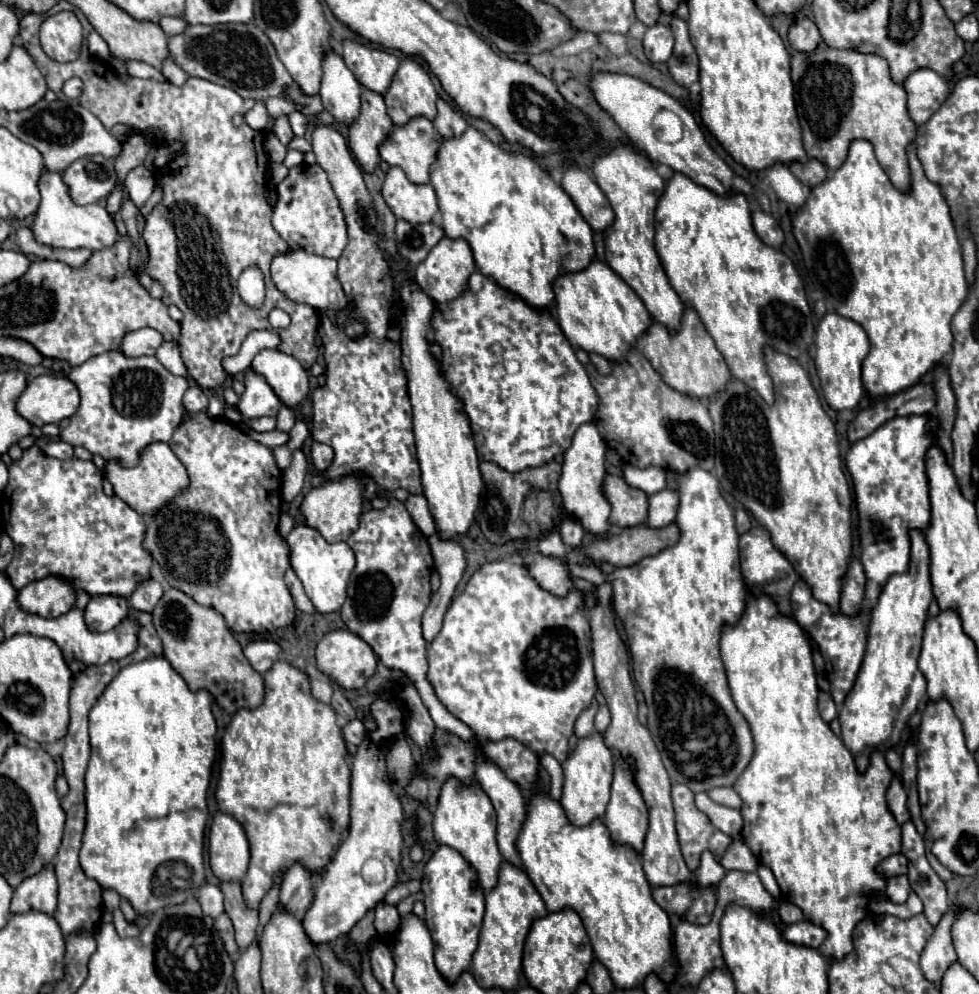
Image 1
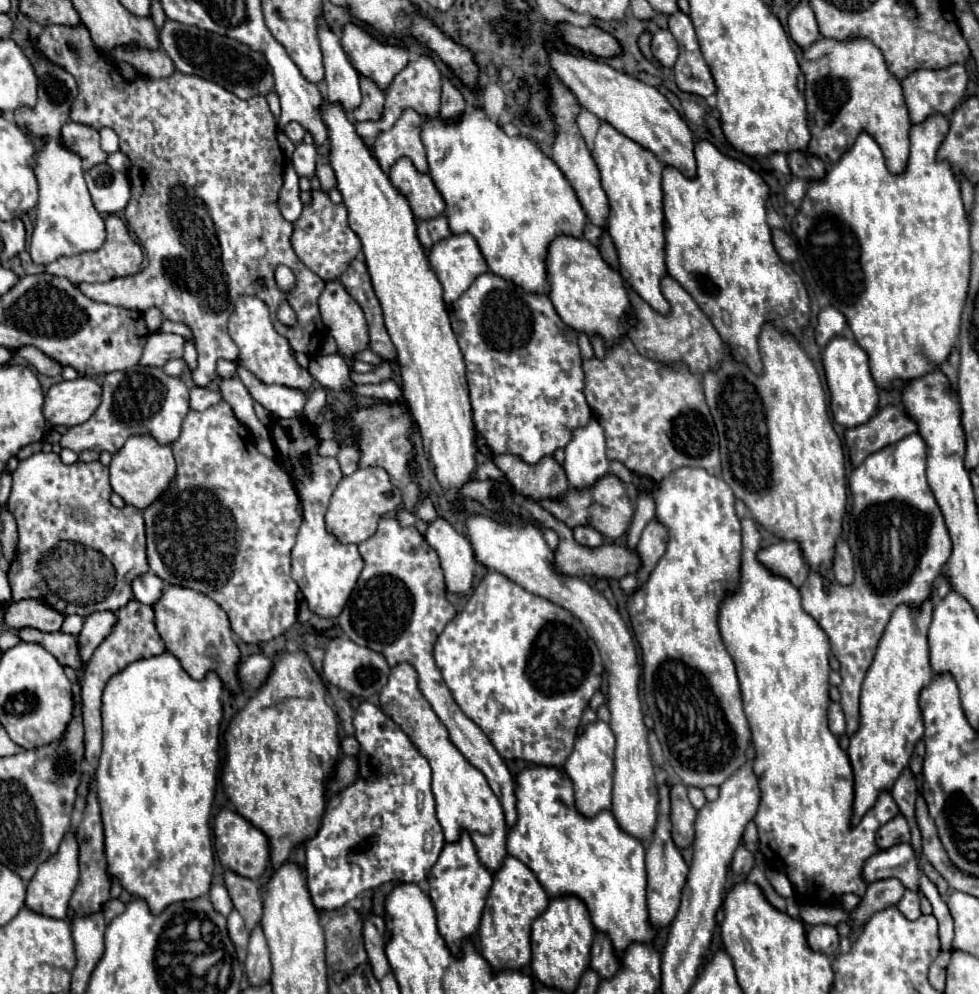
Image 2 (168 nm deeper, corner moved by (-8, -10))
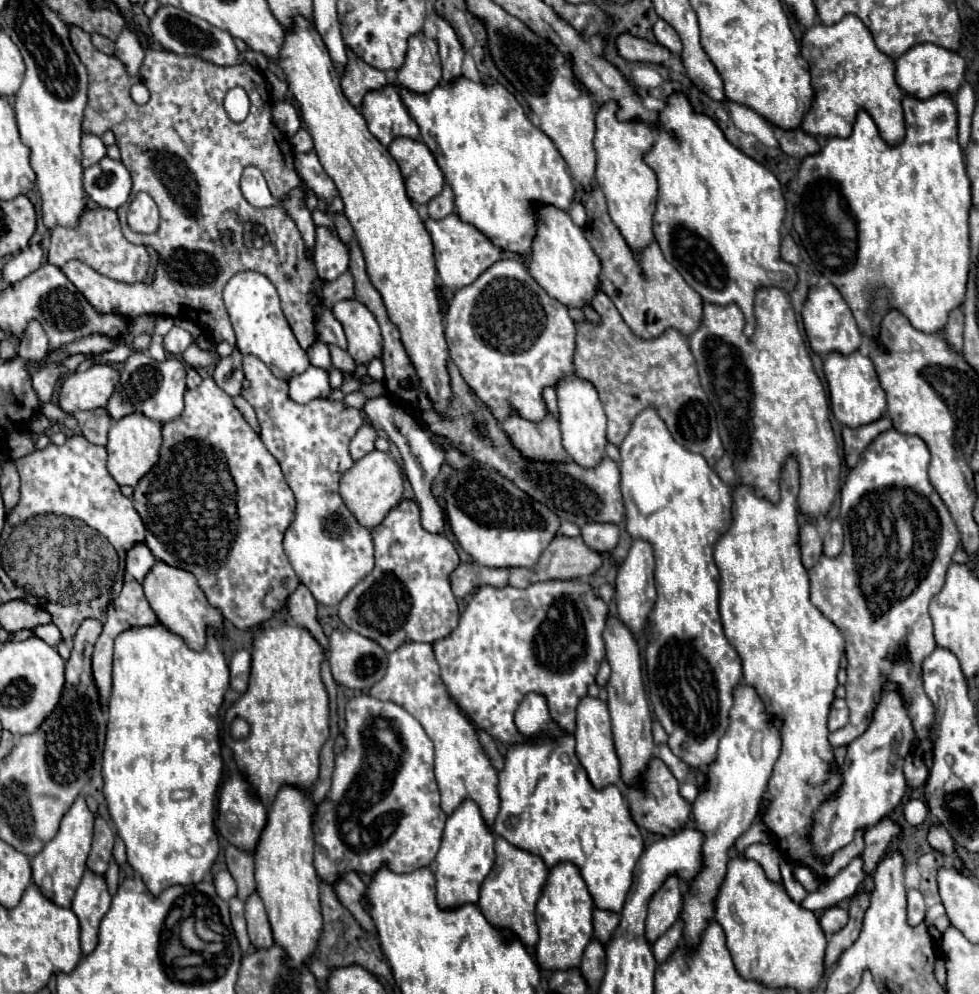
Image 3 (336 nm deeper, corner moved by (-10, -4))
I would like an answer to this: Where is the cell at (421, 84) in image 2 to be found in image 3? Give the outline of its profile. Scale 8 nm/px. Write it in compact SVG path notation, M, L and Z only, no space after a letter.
M425 33L411 35L403 67L399 69L397 87L407 87L415 93L427 93L441 81L441 61L437 41Z

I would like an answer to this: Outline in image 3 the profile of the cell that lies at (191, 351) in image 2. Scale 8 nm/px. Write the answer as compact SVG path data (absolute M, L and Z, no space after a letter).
M205 377L201 381L199 387L195 389L187 389L185 391L185 409L183 409L183 415L179 419L173 419L171 423L163 423L161 427L161 435L163 435L163 443L161 443L161 451L159 451L159 461L155 463L155 467L151 467L151 471L139 479L139 483L133 487L133 505L137 509L137 513L141 515L143 523L145 523L145 543L147 547L153 551L153 555L173 567L181 567L185 571L191 571L199 585L201 585L201 591L205 593L207 601L217 607L221 611L221 615L231 621L237 629L249 629L249 627L255 627L263 621L267 621L275 611L277 607L285 607L287 605L287 597L295 591L295 587L299 585L299 579L283 551L283 535L287 531L287 527L291 525L293 517L295 517L295 497L293 497L293 491L291 487L287 485L283 473L281 473L281 467L277 463L277 459L267 451L267 447L263 445L261 437L251 429L251 425L243 419L243 415L233 407L233 401L231 397L217 387L217 383L211 379L211 377Z

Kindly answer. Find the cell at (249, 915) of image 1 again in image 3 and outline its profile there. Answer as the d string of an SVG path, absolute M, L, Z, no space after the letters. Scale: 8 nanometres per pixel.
M235 845L225 847L225 861L227 869L237 881L237 897L245 901L255 891L255 879L253 879L253 853L243 851Z

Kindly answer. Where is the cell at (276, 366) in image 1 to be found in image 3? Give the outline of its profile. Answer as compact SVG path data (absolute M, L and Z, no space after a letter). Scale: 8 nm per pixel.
M245 271L237 273L223 291L225 307L231 315L233 329L237 335L237 347L243 355L255 355L259 357L275 377L279 379L291 379L299 373L303 373L311 363L307 359L307 353L297 343L279 303L279 295L275 285L261 273Z

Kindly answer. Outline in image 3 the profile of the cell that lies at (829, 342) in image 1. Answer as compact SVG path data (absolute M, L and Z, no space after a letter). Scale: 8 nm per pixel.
M855 351L853 355L839 355L839 353L829 353L825 357L825 379L829 385L829 399L831 399L831 411L835 419L847 427L861 427L867 423L873 423L881 419L887 413L887 401L885 401L885 391L879 385L875 367L869 357L861 355Z

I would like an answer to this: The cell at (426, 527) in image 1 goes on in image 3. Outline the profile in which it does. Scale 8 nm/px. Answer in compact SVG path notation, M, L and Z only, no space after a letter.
M375 449L375 451L367 453L363 459L355 461L355 465L343 475L339 493L345 499L351 513L357 517L357 521L367 529L373 529L375 525L379 525L385 519L387 511L391 511L393 507L399 505L399 501L403 497L401 469L389 453Z

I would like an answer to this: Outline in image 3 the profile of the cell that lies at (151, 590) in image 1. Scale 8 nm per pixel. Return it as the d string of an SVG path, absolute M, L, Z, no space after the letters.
M135 543L135 547L131 547L131 551L127 551L127 573L135 579L135 581L143 581L147 571L153 567L155 557L151 555L151 549L145 543Z

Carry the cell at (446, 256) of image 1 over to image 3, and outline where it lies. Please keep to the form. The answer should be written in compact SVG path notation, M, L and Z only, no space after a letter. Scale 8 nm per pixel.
M455 213L443 217L443 219L427 219L425 227L433 241L433 255L435 255L435 267L439 271L439 279L443 287L449 289L461 289L469 283L473 283L487 267L491 267L495 261L503 257L503 251L493 245L477 227L461 221Z

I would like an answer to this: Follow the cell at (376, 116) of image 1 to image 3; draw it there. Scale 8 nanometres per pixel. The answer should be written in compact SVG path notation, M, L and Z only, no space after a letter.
M347 49L347 65L341 71L341 87L347 99L355 105L361 107L363 95L373 89L385 87L385 73L367 65L363 59L359 59L351 49Z

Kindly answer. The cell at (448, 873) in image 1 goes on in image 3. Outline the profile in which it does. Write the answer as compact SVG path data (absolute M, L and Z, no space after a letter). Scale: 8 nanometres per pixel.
M465 799L449 817L443 831L439 853L431 865L437 879L437 903L441 909L459 907L463 903L477 903L479 889L483 879L493 867L495 851L493 851L493 829L481 817L479 805L471 799Z

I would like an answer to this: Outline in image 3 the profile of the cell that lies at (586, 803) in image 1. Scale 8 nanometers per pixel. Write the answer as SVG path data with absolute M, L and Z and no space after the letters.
M585 695L579 705L577 705L577 729L575 729L575 739L577 739L577 755L579 761L583 763L591 783L601 789L611 783L617 783L621 779L621 767L619 767L619 757L615 753L613 745L613 733L611 733L611 719L609 719L609 709L607 703L601 701L599 697L589 697Z

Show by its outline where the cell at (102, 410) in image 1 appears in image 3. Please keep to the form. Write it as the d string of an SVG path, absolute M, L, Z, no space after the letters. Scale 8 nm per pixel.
M133 351L121 369L121 381L115 387L107 409L113 419L121 419L127 413L145 413L149 419L165 423L181 415L183 393L185 393L185 363L181 359L155 361L145 351Z

